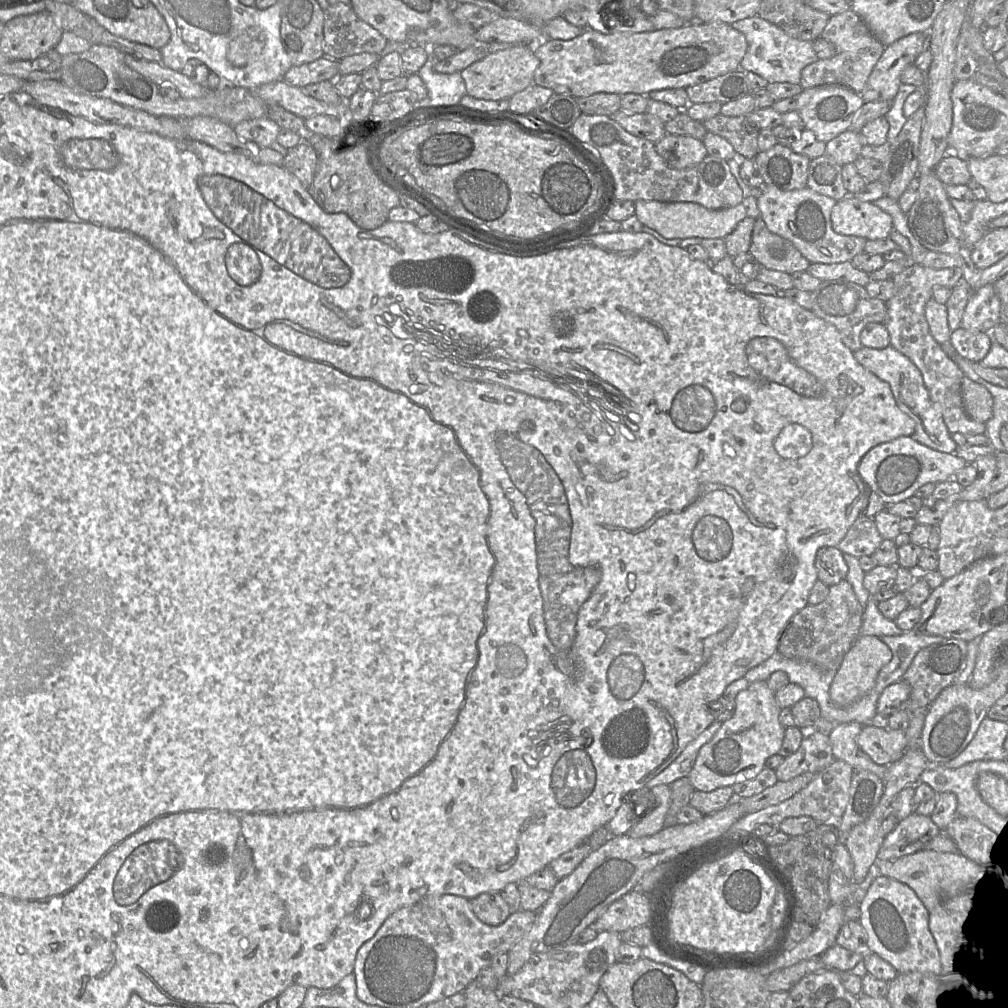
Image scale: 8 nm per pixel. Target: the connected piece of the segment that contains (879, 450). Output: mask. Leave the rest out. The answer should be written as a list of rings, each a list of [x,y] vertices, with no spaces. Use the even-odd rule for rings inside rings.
[[[900,436],[870,449],[860,460],[858,472],[886,505],[904,501],[926,483],[940,483],[952,479],[968,463],[954,453],[934,450],[912,436]]]

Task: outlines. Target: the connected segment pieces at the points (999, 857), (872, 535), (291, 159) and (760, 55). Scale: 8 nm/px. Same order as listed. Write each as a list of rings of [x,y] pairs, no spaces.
[[[952,792],[937,793],[936,807],[931,815],[932,821],[941,832],[948,835],[956,844],[958,852],[985,868],[997,868],[1004,861],[1004,847],[1001,838],[990,827],[975,818],[957,814],[957,797]]]
[[[860,515],[837,547],[842,553],[860,558],[872,556],[883,540],[874,518]]]
[[[301,142],[287,150],[283,167],[295,175],[306,189],[309,189],[318,163],[317,152],[306,142]]]
[[[758,15],[733,22],[730,25],[745,36],[748,45],[740,62],[740,69],[756,73],[769,83],[800,84],[802,69],[818,60],[811,41],[795,39]]]

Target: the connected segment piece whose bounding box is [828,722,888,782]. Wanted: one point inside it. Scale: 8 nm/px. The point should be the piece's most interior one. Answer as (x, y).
(843, 737)

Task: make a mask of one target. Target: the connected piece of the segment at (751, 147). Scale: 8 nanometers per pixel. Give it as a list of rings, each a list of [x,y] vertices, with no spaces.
[[[720,113],[702,122],[704,128],[727,140],[735,152],[746,159],[754,159],[759,153],[759,129],[746,116],[723,116]]]

